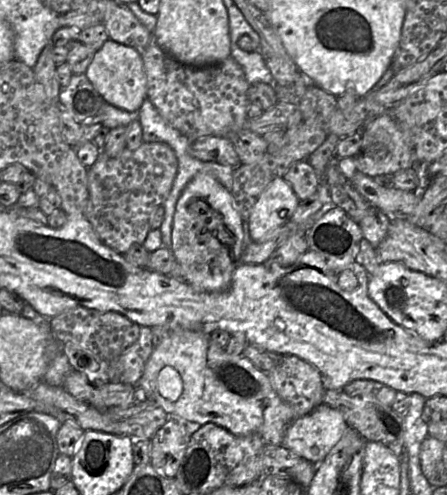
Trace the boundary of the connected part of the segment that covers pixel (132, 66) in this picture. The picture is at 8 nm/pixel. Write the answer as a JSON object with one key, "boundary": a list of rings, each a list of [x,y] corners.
{"boundary":[[[111,39],[95,52],[85,75],[104,101],[119,109],[139,111],[147,98],[147,82],[141,55],[134,48]]]}

